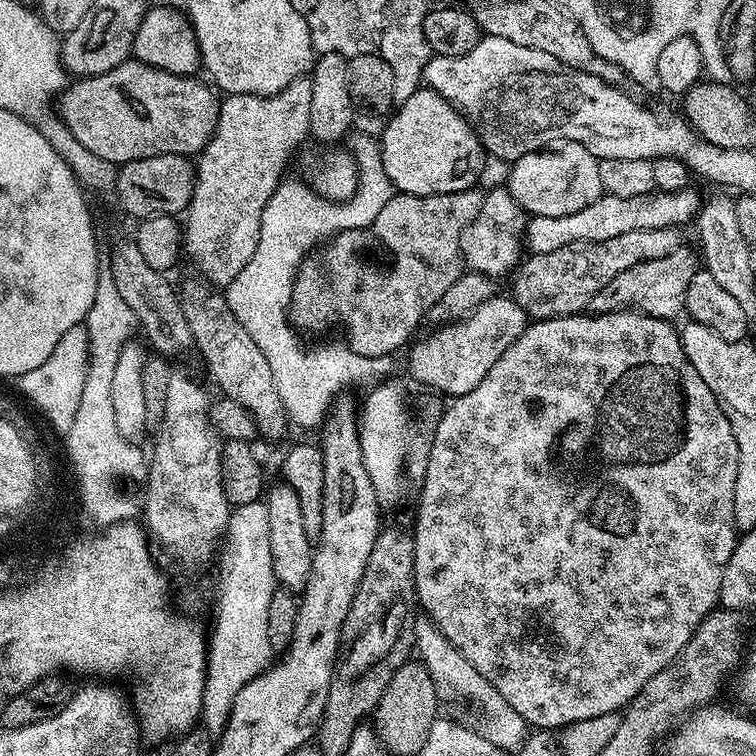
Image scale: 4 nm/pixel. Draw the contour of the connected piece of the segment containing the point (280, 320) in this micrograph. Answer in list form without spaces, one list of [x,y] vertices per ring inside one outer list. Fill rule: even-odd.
[[[364,136],[357,142],[354,157],[359,168],[360,184],[357,186],[357,192],[348,200],[340,203],[326,200],[308,182],[298,184],[289,179],[277,186],[270,202],[266,202],[266,210],[262,212],[262,230],[258,238],[258,246],[254,250],[250,262],[246,262],[246,266],[242,266],[238,278],[234,278],[234,282],[230,282],[226,286],[226,299],[230,310],[234,310],[234,318],[238,318],[238,322],[242,322],[242,326],[246,326],[246,334],[250,334],[250,338],[254,338],[258,350],[262,350],[262,354],[266,354],[266,362],[270,362],[270,374],[274,374],[274,386],[278,390],[280,401],[288,411],[289,421],[295,427],[296,424],[300,428],[316,428],[319,424],[321,427],[333,411],[334,405],[337,403],[337,401],[335,402],[336,395],[339,392],[344,392],[347,388],[360,388],[363,384],[375,386],[393,375],[392,362],[394,360],[392,356],[363,356],[344,342],[307,348],[300,341],[301,333],[297,331],[290,319],[292,290],[296,285],[296,273],[300,271],[300,266],[309,253],[321,242],[327,241],[338,232],[355,228],[369,228],[378,218],[382,206],[386,206],[386,202],[390,202],[390,198],[394,194],[392,182],[382,164],[379,143],[373,137],[371,140],[370,137]],[[328,356],[332,356],[332,372],[328,372]]]

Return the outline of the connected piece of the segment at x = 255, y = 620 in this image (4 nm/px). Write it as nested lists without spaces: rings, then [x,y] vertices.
[[[259,500],[254,503],[246,503],[237,505],[230,514],[228,524],[228,537],[226,540],[226,546],[232,549],[230,554],[230,560],[228,562],[228,568],[223,572],[220,578],[220,584],[218,586],[218,598],[216,600],[216,613],[212,616],[212,632],[207,633],[208,637],[208,677],[204,683],[204,710],[202,713],[202,724],[207,731],[213,734],[220,734],[224,731],[224,726],[228,722],[228,717],[232,715],[232,703],[234,698],[238,694],[238,690],[242,690],[242,686],[246,686],[254,678],[261,676],[263,672],[269,671],[270,665],[273,663],[274,649],[270,642],[270,630],[268,629],[268,619],[270,618],[270,600],[273,597],[275,591],[278,588],[278,581],[273,570],[273,559],[271,557],[270,549],[270,512],[268,505],[265,501]]]

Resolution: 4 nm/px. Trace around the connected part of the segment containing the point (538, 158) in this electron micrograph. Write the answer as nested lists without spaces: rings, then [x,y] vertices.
[[[564,142],[559,146],[531,152],[514,161],[511,168],[512,173],[506,181],[508,192],[523,206],[525,212],[532,216],[562,218],[562,214],[575,214],[577,210],[586,210],[590,202],[605,195],[600,161],[581,144]]]

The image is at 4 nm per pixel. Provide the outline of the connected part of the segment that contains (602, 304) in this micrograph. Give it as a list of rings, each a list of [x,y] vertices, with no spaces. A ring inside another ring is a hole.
[[[688,246],[674,250],[674,254],[666,254],[666,258],[656,258],[650,262],[642,262],[630,270],[622,270],[614,282],[610,282],[594,298],[590,298],[587,311],[592,314],[601,312],[618,312],[621,310],[639,310],[647,316],[656,316],[659,320],[677,319],[676,315],[684,312],[686,290],[690,286],[690,278],[698,271],[698,256]]]

